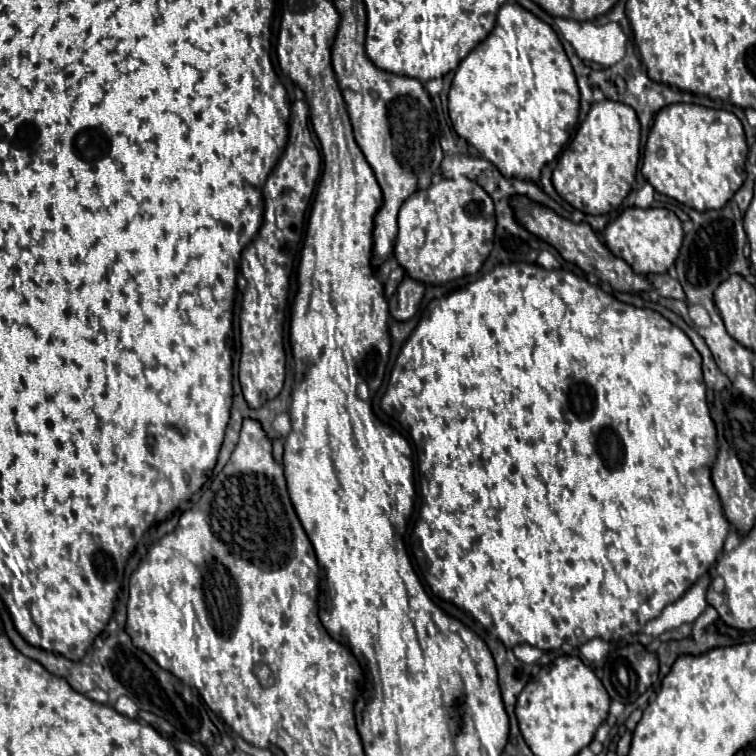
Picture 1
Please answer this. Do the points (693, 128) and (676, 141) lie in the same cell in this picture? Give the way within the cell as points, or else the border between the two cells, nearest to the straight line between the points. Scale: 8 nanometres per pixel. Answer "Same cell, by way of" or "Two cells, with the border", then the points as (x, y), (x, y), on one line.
Same cell, by way of (684, 134)

